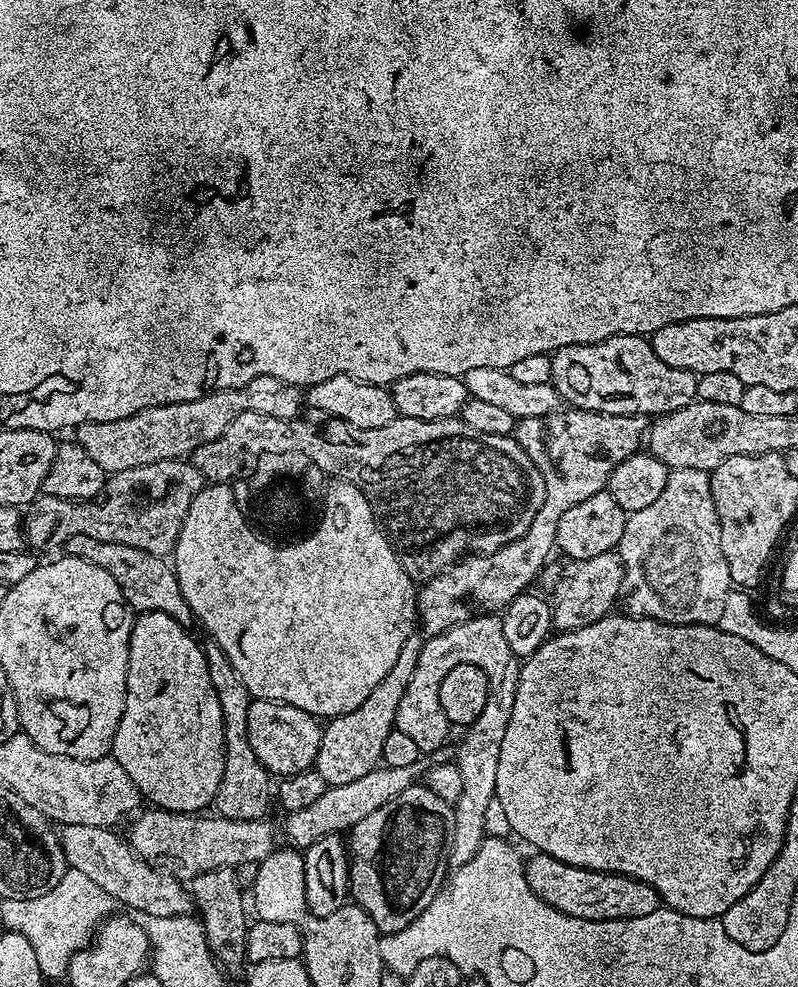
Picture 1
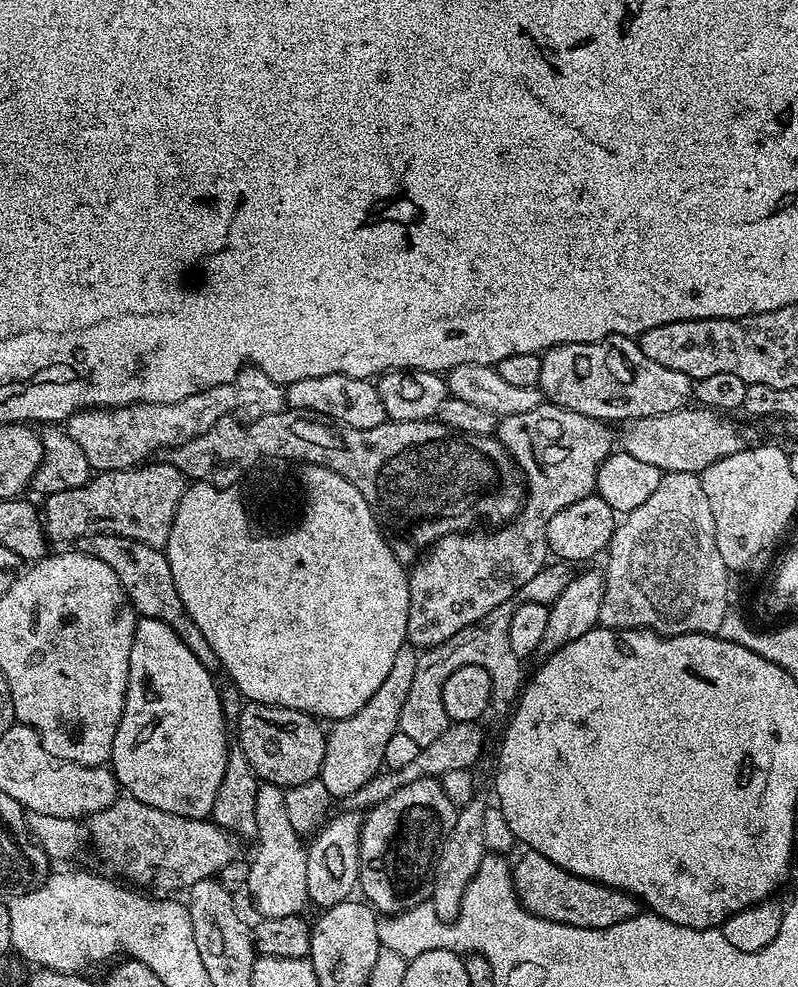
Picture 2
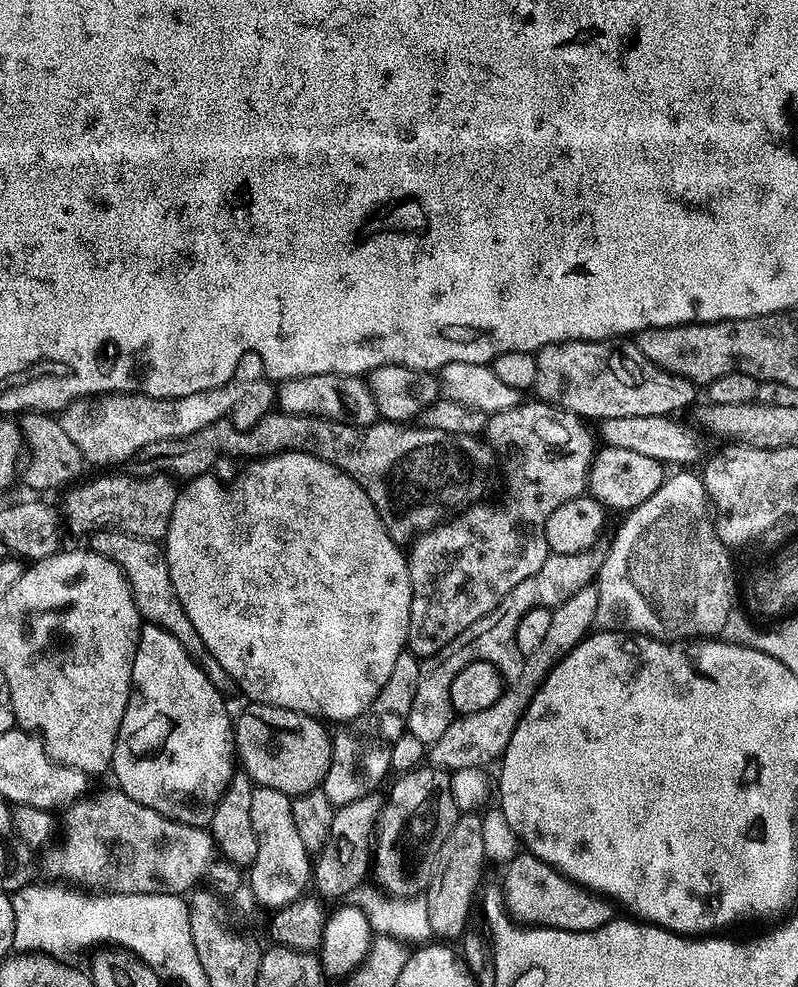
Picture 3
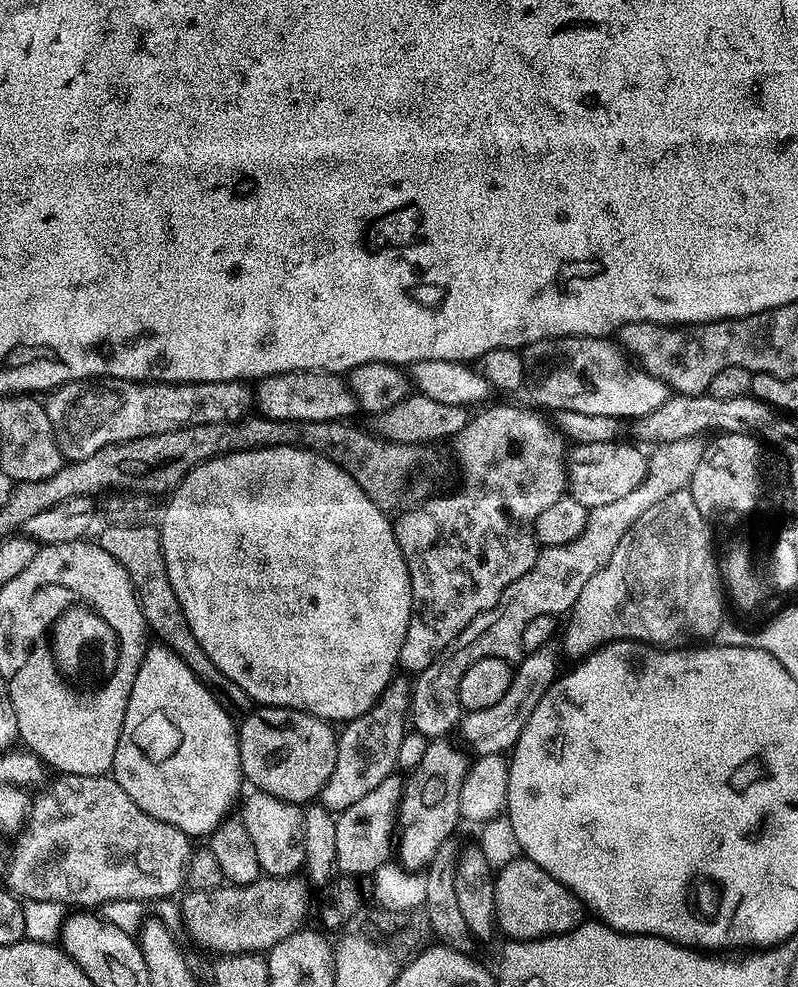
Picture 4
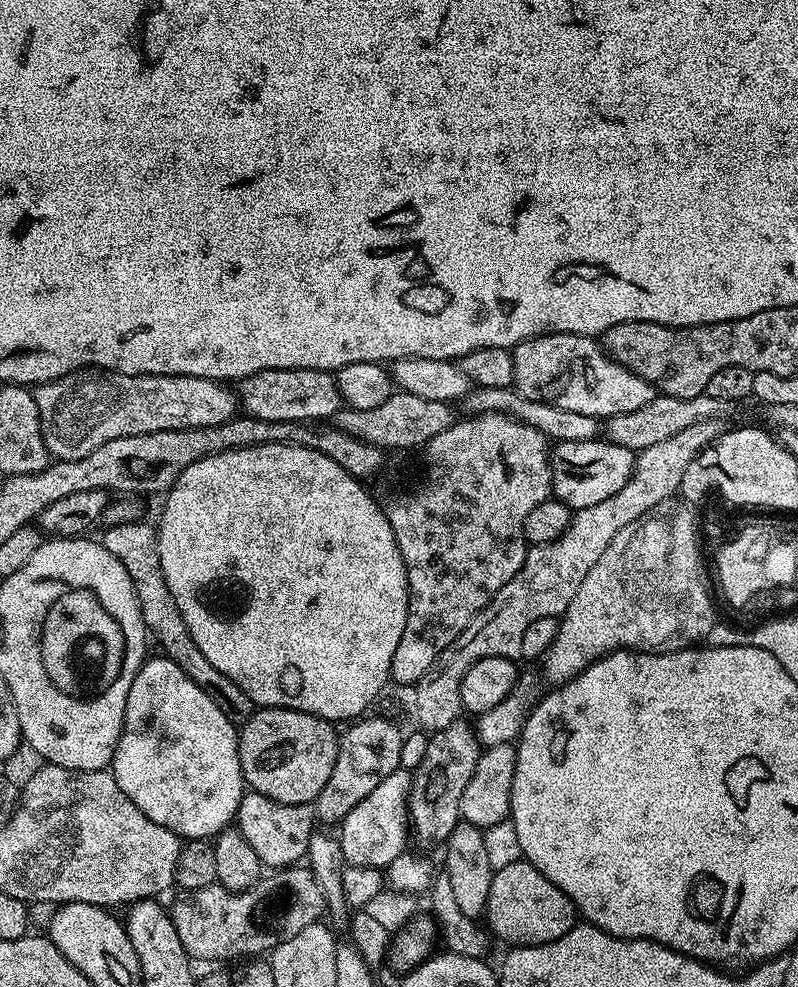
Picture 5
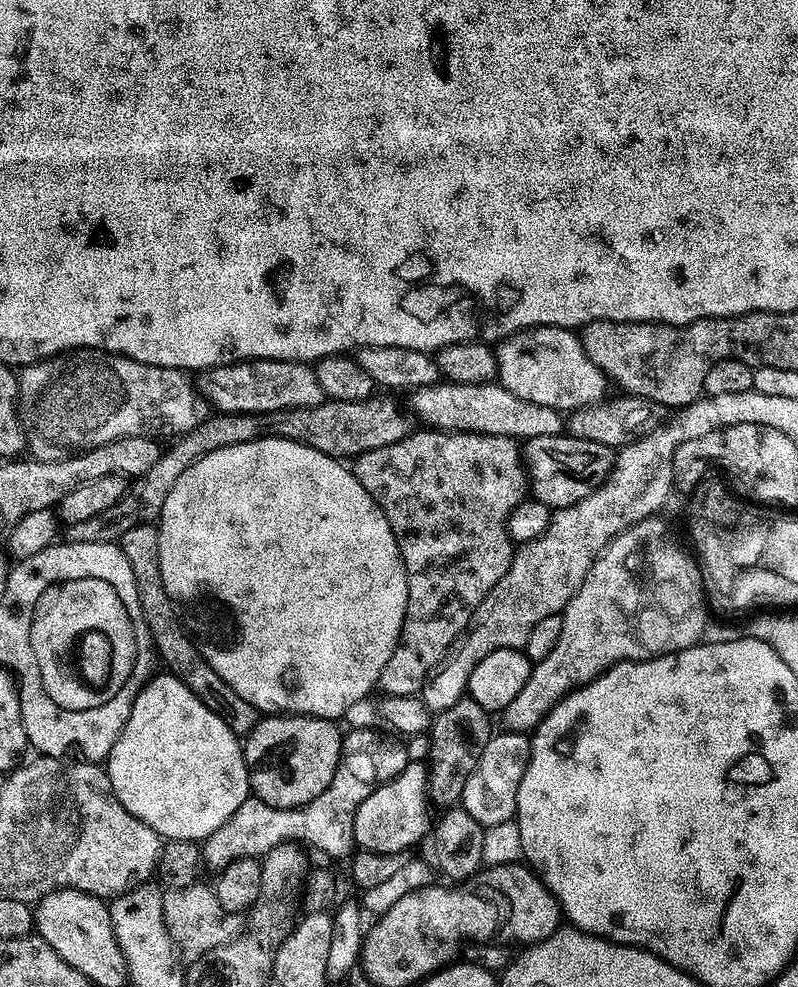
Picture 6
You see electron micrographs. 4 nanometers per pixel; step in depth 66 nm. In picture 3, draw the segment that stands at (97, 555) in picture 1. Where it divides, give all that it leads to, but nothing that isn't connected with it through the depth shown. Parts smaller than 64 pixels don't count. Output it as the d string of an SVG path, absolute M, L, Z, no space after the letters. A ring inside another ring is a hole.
M101 528L100 531L91 533L91 540L91 551L99 552L100 555L113 560L127 578L128 585L132 587L132 597L140 612L141 621L158 626L166 630L166 634L178 638L180 645L192 655L192 661L204 671L206 678L210 678L210 682L221 694L235 693L236 683L230 678L230 674L226 674L226 670L222 670L222 666L218 666L218 658L214 658L210 650L206 650L202 638L198 638L198 630L194 630L190 618L186 618L186 610L182 610L182 602L178 602L178 594L174 594L163 547L157 541L131 536L125 532L118 532L114 528Z

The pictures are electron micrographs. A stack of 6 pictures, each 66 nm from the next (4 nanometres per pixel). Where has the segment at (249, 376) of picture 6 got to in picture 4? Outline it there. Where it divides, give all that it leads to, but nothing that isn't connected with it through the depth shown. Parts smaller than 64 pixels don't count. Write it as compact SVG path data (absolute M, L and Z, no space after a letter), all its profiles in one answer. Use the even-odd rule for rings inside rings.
M283 372L265 376L255 385L259 415L275 420L301 420L302 422L345 422L357 415L358 405L347 379L335 372Z

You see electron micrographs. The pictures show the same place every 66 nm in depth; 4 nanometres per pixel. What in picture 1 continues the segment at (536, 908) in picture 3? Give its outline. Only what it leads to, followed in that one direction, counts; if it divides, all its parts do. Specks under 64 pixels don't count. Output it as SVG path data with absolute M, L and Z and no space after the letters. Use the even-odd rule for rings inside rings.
M533 851L531 855L532 857L524 860L524 877L526 882L530 882L530 890L534 890L534 894L538 894L538 898L542 898L542 902L554 906L554 910L562 910L562 914L566 914L570 918L582 918L583 920L642 918L646 914L654 914L654 910L661 907L660 895L646 882L613 872L599 872L589 868L570 866L545 852Z

